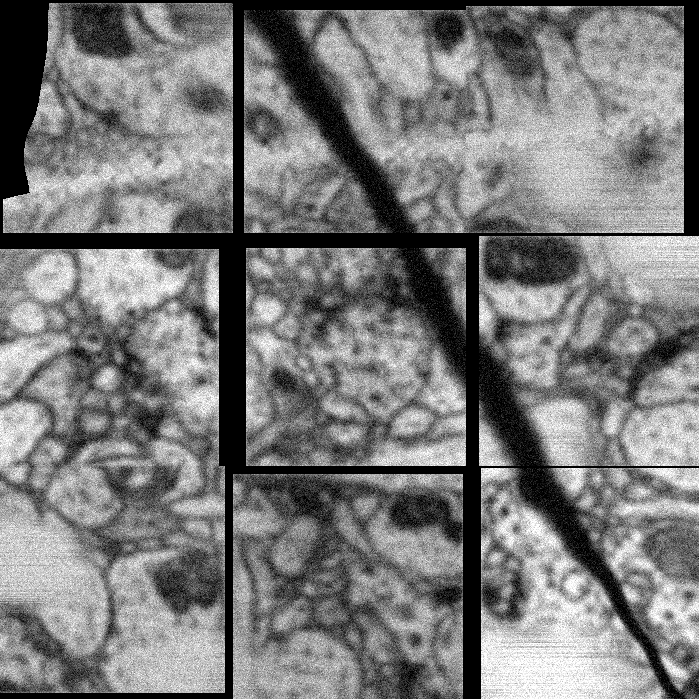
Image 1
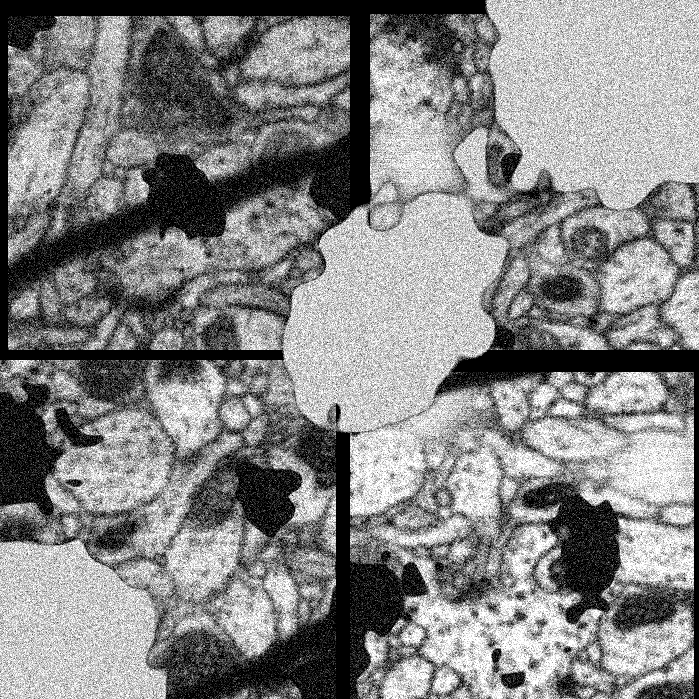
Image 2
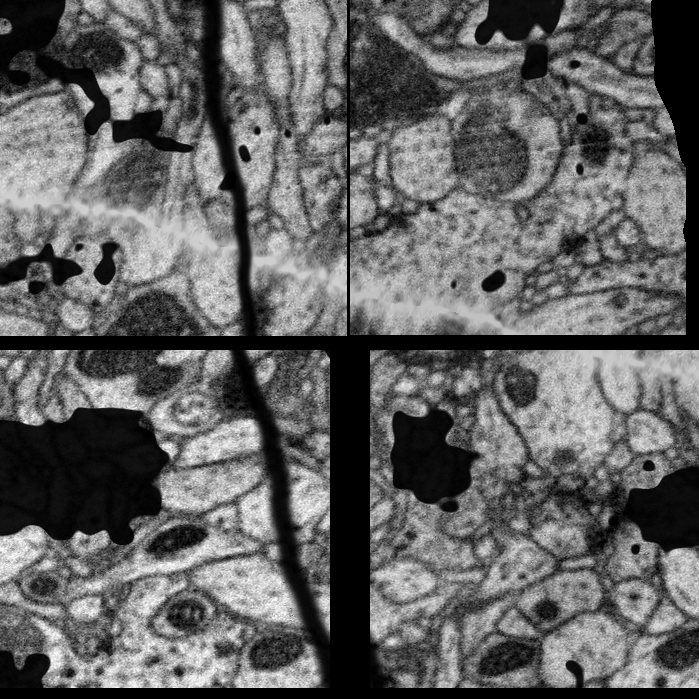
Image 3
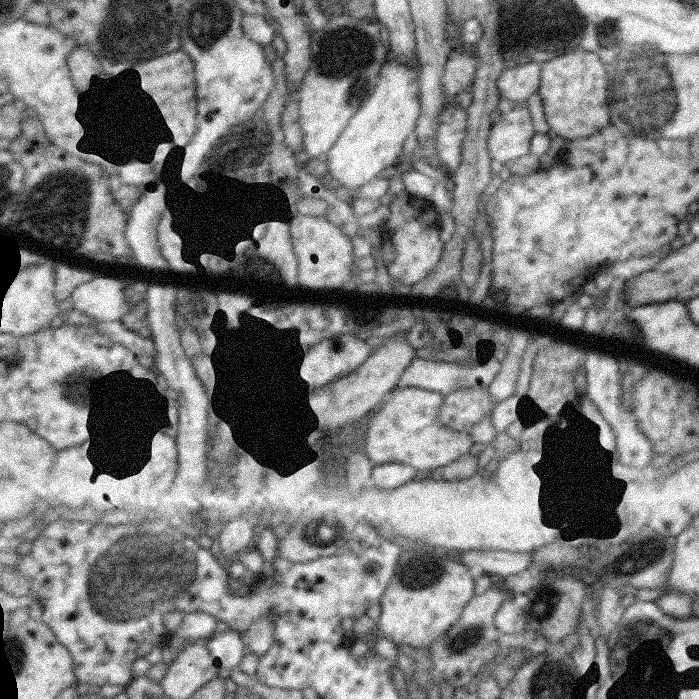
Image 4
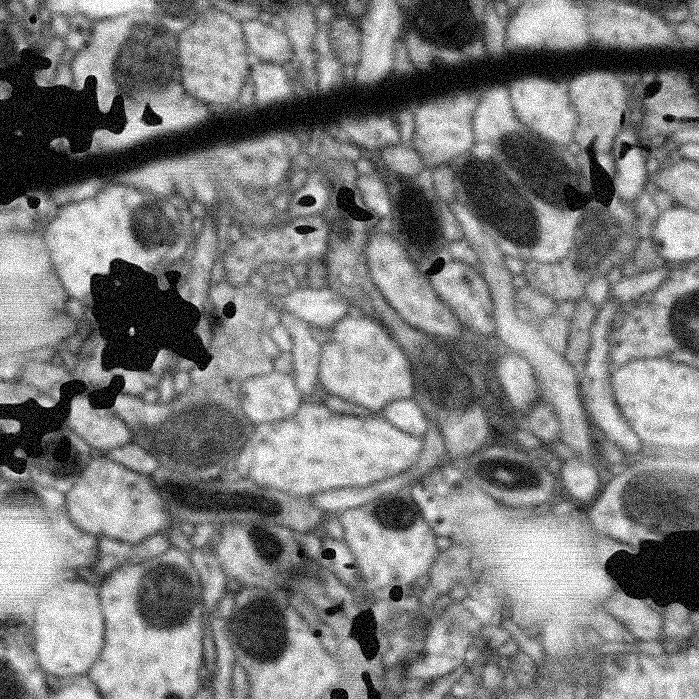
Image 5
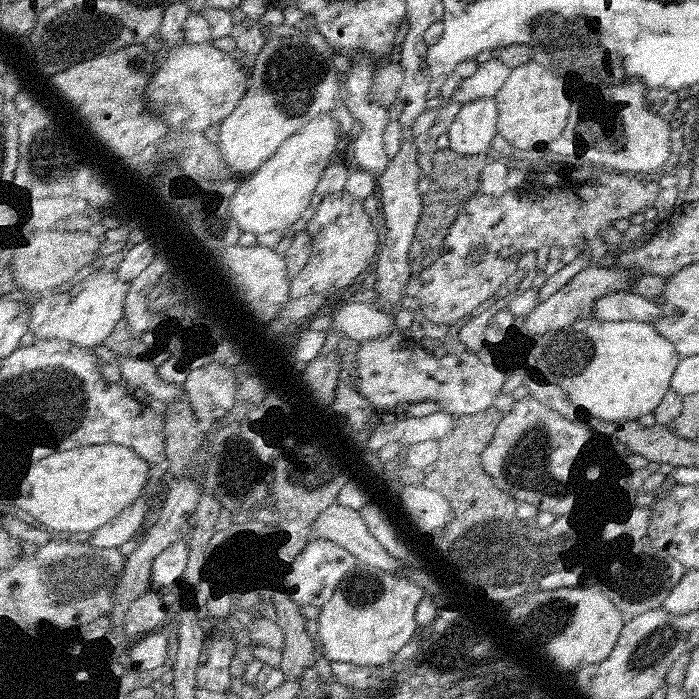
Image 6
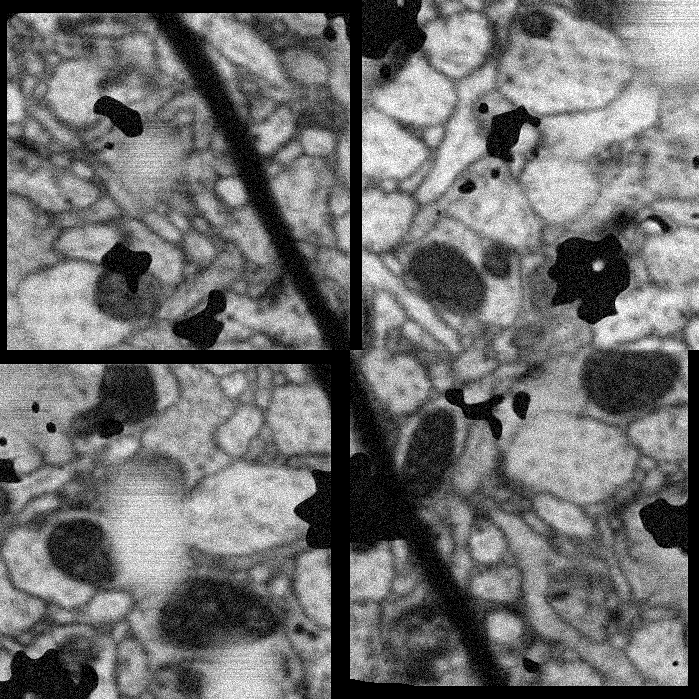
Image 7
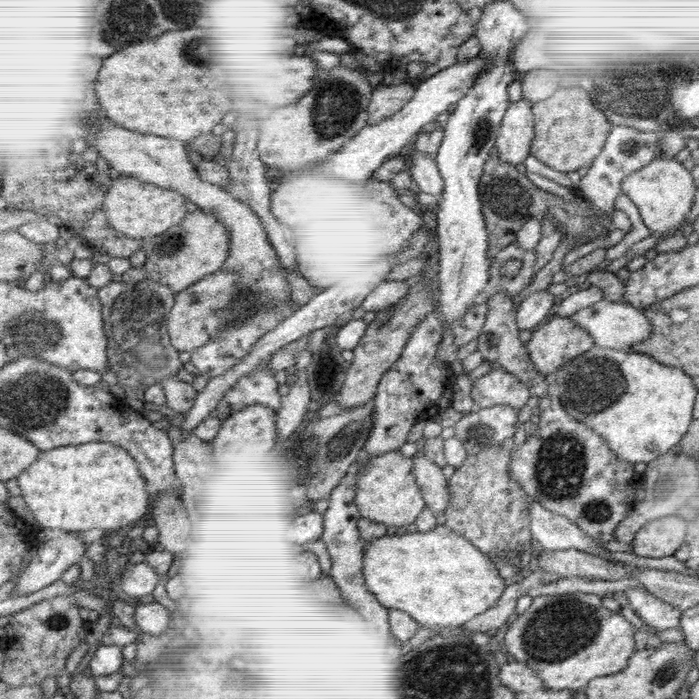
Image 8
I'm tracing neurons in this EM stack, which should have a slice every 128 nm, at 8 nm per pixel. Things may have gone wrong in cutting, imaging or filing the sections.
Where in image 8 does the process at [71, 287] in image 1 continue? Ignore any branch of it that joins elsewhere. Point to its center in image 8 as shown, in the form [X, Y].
[612, 325]

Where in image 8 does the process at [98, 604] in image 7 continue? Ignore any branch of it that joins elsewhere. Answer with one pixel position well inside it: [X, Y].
[533, 697]

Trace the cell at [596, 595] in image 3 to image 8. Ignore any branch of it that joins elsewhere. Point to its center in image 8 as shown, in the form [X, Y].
[659, 539]

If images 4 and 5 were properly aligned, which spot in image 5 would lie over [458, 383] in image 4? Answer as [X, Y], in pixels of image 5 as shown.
[333, 309]

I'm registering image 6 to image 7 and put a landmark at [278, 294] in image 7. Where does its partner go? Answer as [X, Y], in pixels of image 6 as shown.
[413, 363]

